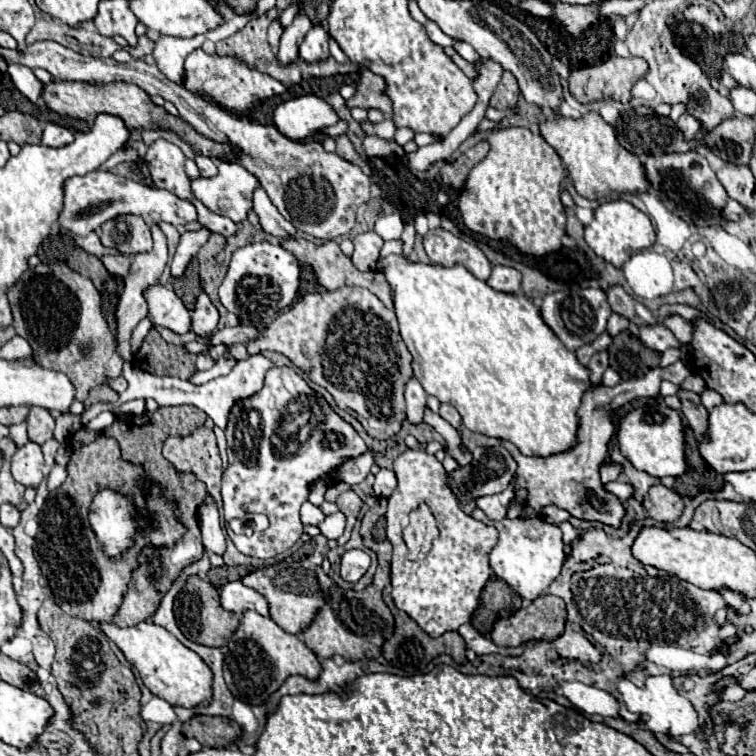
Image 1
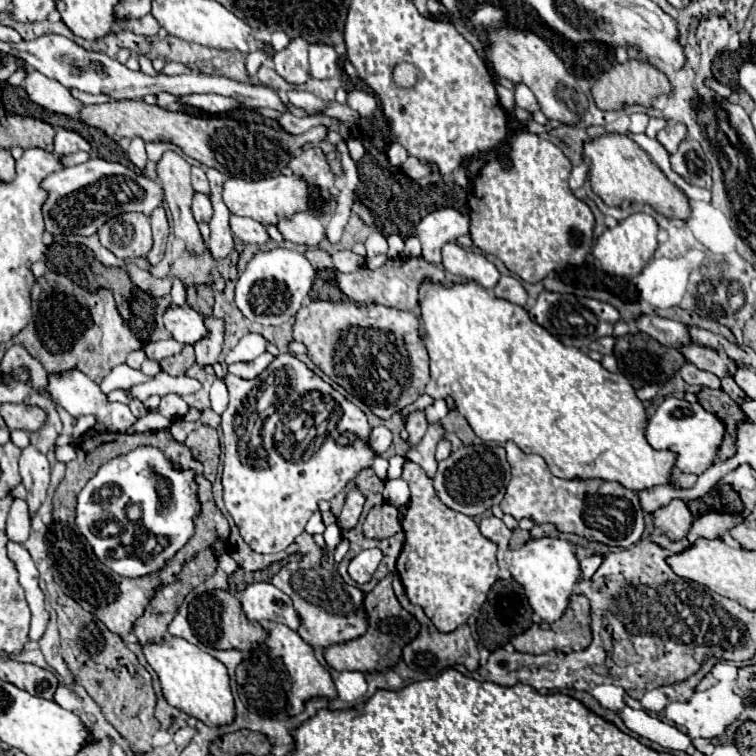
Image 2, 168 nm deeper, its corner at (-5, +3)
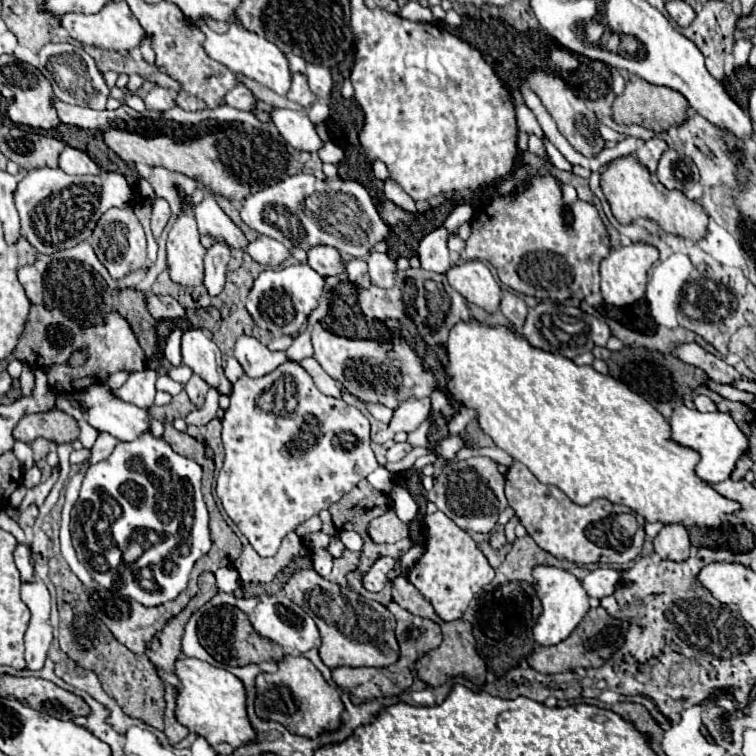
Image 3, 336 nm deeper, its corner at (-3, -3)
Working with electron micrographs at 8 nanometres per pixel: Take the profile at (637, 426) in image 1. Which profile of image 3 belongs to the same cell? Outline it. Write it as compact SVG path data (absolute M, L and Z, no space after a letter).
M680 405L672 411L672 417L668 419L668 423L670 423L672 441L700 455L700 461L694 467L694 473L706 483L718 483L728 479L738 457L748 449L746 435L738 429L738 425L732 421L728 413L720 413L720 411L700 413L698 409L688 409L686 405Z

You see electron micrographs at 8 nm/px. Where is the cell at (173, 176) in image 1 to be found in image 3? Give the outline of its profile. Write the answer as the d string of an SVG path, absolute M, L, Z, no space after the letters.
M184 199L182 213L168 233L166 243L168 253L168 269L170 277L180 285L200 285L204 279L204 253L206 249L200 245L200 235L196 229L194 213L190 201Z

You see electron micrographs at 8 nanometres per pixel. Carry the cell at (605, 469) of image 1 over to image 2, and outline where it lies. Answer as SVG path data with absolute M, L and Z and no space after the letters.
M470 281L466 285L460 283L452 283L452 285L432 285L432 283L424 283L420 287L420 327L422 327L422 339L426 343L428 355L430 355L430 383L426 385L426 395L430 395L432 399L444 399L444 397L452 397L458 405L458 411L466 417L466 421L470 423L472 431L486 441L498 441L498 443L506 443L506 441L514 441L524 453L536 453L540 455L548 469L552 471L552 475L560 477L560 479L604 479L604 481L616 481L622 487L630 489L630 491L646 491L658 485L668 485L672 483L672 471L674 471L674 463L676 463L676 453L674 451L656 451L650 447L650 443L646 441L646 427L648 427L648 411L642 405L642 401L636 395L636 389L628 383L628 379L622 373L610 373L606 371L598 361L590 359L586 353L582 353L580 349L570 349L566 345L562 345L556 337L552 337L544 327L536 325L524 307L518 307L506 299L496 299L492 297L486 289L482 289L478 283Z

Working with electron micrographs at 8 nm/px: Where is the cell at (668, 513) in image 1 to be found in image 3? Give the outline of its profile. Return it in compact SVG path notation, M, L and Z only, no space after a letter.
M682 523L664 525L654 539L654 551L662 559L672 559L672 561L686 559L690 555L690 539L686 527Z

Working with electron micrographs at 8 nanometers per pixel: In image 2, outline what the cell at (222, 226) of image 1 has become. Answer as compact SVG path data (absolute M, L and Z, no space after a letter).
M238 215L230 217L230 227L234 231L234 235L238 239L242 239L244 243L254 243L254 245L264 245L270 241L270 235L266 231L266 227L254 219L244 219Z

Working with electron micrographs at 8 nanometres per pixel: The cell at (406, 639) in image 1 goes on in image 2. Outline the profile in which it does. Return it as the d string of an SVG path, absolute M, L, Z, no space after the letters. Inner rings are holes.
M394 575L394 581L392 581L392 587L394 587L394 593L398 597L398 601L402 603L402 607L406 611L410 611L422 625L422 633L418 635L418 639L414 639L412 643L408 643L404 647L404 661L410 669L414 669L416 673L424 673L428 677L438 677L444 669L452 667L452 665L466 665L468 671L476 671L478 669L478 661L480 661L480 655L478 655L478 645L472 637L472 631L468 625L460 625L456 631L450 631L450 633L438 633L434 627L432 627L432 621L424 615L424 611L418 607L418 605L412 605L408 601L408 597L404 595L404 585L400 583L398 575ZM408 653L408 655L406 655Z

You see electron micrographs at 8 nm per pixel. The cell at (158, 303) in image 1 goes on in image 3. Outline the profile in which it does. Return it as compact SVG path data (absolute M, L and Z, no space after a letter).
M190 327L182 333L182 363L208 381L208 385L230 395L230 381L220 367L220 349L202 329Z

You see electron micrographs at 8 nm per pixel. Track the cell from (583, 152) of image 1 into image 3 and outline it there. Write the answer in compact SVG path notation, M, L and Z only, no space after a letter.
M632 155L610 161L600 175L600 187L610 203L614 217L620 223L632 223L636 217L646 217L646 219L656 221L666 233L674 233L674 235L680 235L680 237L692 239L692 241L700 241L706 233L708 215L704 213L704 209L696 201L690 201L682 191L666 189L658 181L658 177L654 173L650 173Z

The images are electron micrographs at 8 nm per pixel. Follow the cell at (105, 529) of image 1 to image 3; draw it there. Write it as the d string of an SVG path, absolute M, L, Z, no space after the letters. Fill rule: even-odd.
M142 433L136 441L132 443L118 443L114 453L92 465L86 471L86 477L82 481L82 489L80 489L80 497L72 509L72 523L70 523L70 533L72 533L72 543L74 549L78 553L78 561L86 567L86 571L92 575L92 579L110 591L122 593L126 597L136 599L142 605L154 607L166 601L176 599L188 583L188 575L194 567L194 563L210 549L210 531L208 531L208 509L202 501L202 491L200 491L200 479L202 479L202 469L198 463L194 463L192 459L186 459L178 453L172 451L172 447L168 443L162 443L162 439L156 439L152 433ZM114 509L120 509L120 513L116 515L116 519L110 519L110 547L98 537L96 533L96 523L102 517L108 517L114 513ZM154 531L160 535L160 541L154 545L144 547L144 553L132 563L132 565L124 565L122 561L122 553L126 549L126 545L130 545L130 541L140 539L140 535ZM172 561L174 569L172 571L164 571L164 563ZM142 567L150 567L154 573L154 581L156 581L156 589L154 591L146 591L140 587L138 583L138 571Z

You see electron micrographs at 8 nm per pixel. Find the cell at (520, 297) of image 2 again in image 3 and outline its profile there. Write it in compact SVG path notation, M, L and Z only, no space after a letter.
M506 291L506 293L502 295L502 301L500 301L500 311L504 313L504 317L506 317L508 321L514 323L516 331L520 331L520 329L522 329L522 323L524 323L524 319L526 319L526 313L528 313L528 305L526 305L516 293Z

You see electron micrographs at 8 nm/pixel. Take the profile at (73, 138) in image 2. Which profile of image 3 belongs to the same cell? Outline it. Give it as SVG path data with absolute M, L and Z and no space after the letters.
M68 145L60 153L58 165L70 175L84 175L84 173L98 173L100 171L100 167L84 151L68 147Z

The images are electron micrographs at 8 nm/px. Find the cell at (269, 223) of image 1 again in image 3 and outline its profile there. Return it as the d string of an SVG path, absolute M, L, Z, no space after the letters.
M316 245L316 247L310 247L308 249L308 265L328 277L328 275L338 275L344 271L344 259L338 255L338 251L334 247L328 247L328 245Z

